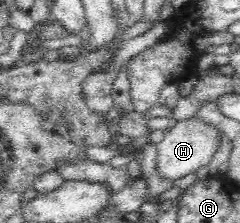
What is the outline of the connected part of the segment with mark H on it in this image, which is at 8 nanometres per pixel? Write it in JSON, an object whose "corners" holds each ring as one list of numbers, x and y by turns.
{"corners":[[195,117,184,120,184,122,171,123,164,139,156,145,156,172,158,176,173,182,208,165,219,149,222,137,224,136,213,125]]}

